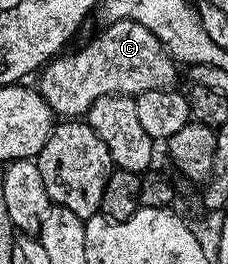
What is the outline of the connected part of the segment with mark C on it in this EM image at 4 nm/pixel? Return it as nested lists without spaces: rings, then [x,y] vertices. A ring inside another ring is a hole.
[[[118,20],[116,23],[107,23],[104,31],[92,43],[87,43],[76,55],[60,54],[42,68],[38,76],[37,90],[43,100],[51,106],[52,111],[59,117],[83,117],[97,101],[106,95],[136,96],[146,91],[161,91],[172,86],[175,79],[177,63],[158,39],[145,26],[133,20]]]

